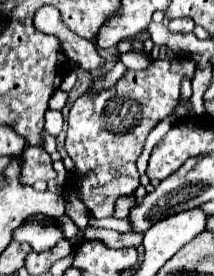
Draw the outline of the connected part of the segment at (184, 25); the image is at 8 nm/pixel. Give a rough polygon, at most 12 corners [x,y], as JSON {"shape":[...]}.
{"shape":[[178,18],[170,22],[172,32],[188,34],[194,30],[192,18]]}

